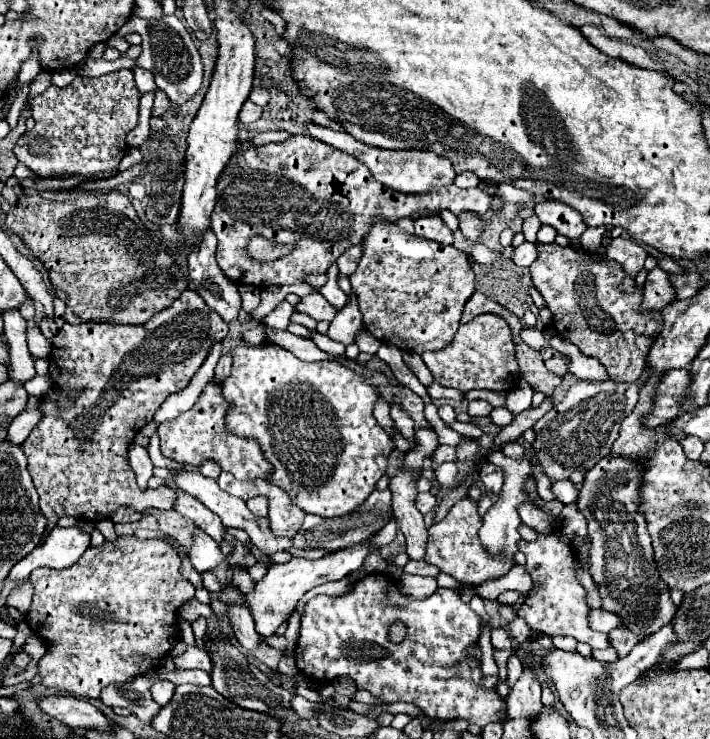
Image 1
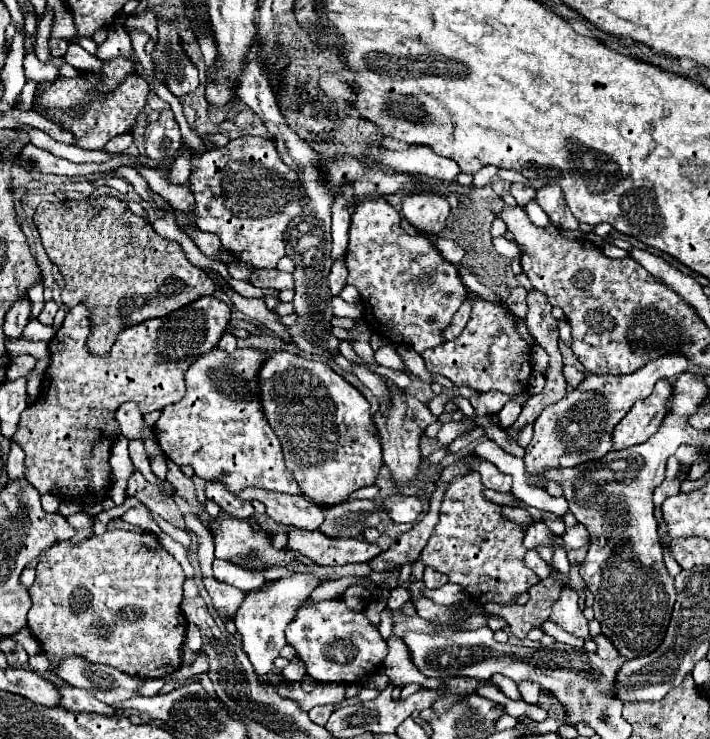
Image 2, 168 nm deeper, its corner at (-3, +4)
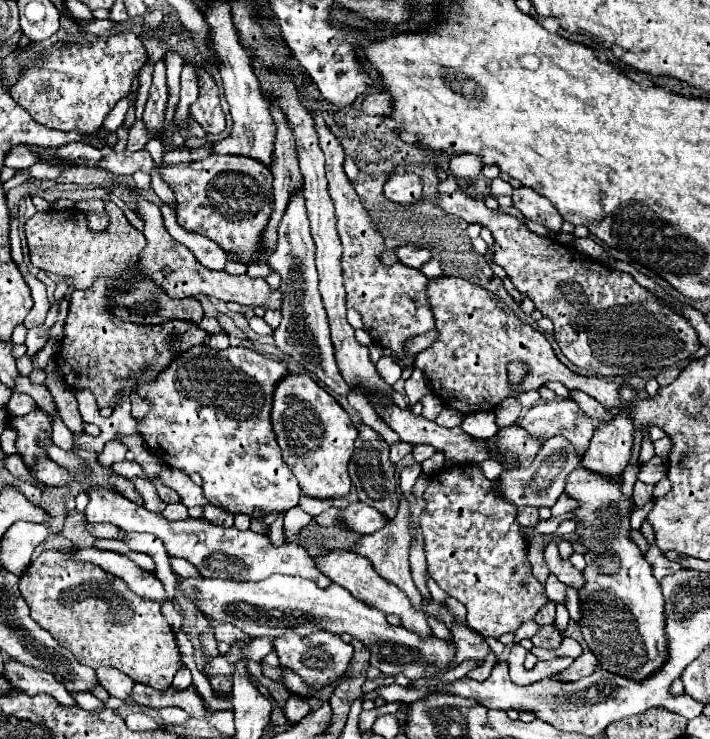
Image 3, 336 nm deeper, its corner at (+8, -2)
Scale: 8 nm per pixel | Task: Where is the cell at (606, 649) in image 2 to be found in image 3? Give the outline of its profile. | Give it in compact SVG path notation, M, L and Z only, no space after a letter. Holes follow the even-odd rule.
M586 650L582 656L578 656L560 676L564 682L572 682L572 680L580 680L584 676L590 676L598 666L598 660L594 658L594 654L590 650Z

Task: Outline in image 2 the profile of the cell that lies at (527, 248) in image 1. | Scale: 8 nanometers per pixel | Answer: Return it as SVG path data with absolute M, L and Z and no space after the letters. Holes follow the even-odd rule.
M499 236L499 238L493 238L493 244L495 244L495 250L499 254L503 254L505 258L509 258L509 260L521 260L523 252L521 252L521 248L519 248L519 244L515 240L507 240L507 238Z

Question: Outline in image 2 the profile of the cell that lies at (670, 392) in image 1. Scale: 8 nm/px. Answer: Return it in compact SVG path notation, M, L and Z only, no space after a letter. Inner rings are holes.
M663 378L655 384L651 396L647 396L643 402L635 402L635 406L613 430L615 442L613 450L623 450L633 444L645 442L651 434L655 434L655 430L659 430L659 422L663 422L663 416L667 412L671 392L673 392L671 382Z

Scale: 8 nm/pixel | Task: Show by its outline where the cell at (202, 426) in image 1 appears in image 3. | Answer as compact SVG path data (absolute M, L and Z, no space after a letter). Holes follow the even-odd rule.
M206 344L192 346L162 370L154 382L140 384L136 394L152 404L150 412L138 420L138 432L166 466L178 468L186 474L200 474L204 480L204 494L220 500L226 510L232 512L286 512L298 506L302 496L298 480L282 460L282 450L272 430L272 398L276 384L288 376L282 362L266 358L250 348L228 346L226 350L210 348Z

